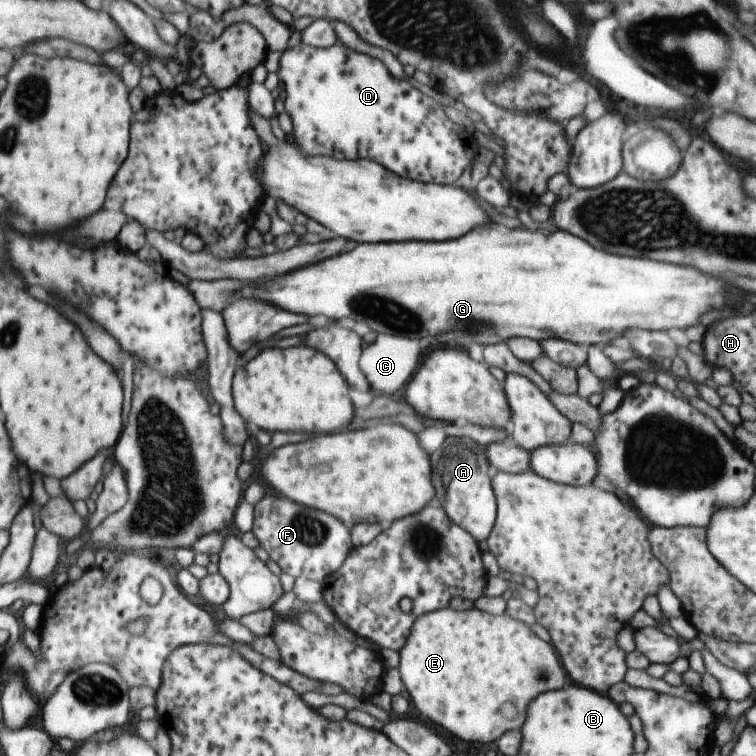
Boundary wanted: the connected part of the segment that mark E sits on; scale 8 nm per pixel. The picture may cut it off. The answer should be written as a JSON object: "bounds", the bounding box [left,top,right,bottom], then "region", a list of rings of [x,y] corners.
{"bounds":[397,607,565,744],"region":[[[447,607],[424,614],[412,626],[398,657],[397,670],[413,708],[457,740],[473,744],[494,742],[503,733],[519,730],[525,722],[527,702],[541,692],[561,688],[565,682],[565,672],[553,648],[539,640],[529,625],[509,618],[508,614],[490,615],[474,607],[470,610]]]}

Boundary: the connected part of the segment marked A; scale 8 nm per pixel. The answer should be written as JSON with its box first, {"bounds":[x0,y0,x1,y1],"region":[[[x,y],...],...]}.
{"bounds":[431,438,496,542],"region":[[[451,438],[445,442],[443,450],[433,454],[433,480],[431,482],[435,488],[436,498],[448,518],[468,531],[473,538],[477,539],[477,542],[486,540],[496,515],[496,502],[491,488],[491,478],[487,474],[488,468],[484,446],[465,438]]]}

